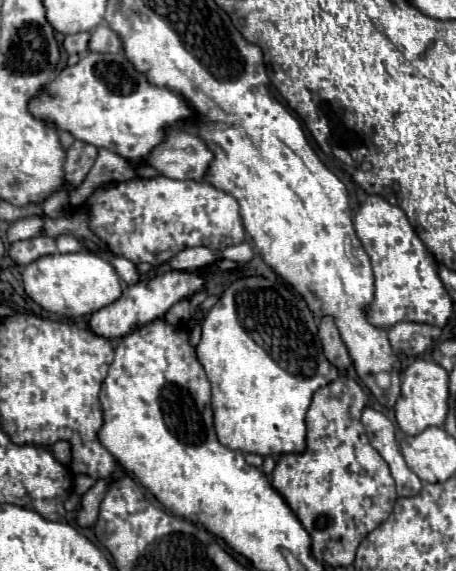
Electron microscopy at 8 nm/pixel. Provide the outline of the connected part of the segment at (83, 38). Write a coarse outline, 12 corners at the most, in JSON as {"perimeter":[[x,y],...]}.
{"perimeter":[[91,33],[67,35],[63,47],[67,53],[89,51]]}

